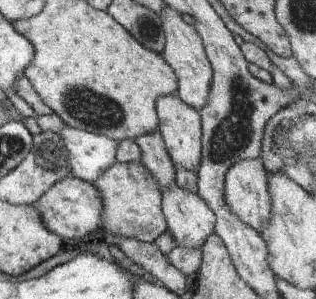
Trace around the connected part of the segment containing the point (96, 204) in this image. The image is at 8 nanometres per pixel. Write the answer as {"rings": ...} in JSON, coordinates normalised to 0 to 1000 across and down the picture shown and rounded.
{"rings":[[[228,585],[171,612],[108,682],[152,769],[209,803],[266,803],[320,763],[326,676],[310,629]]]}

